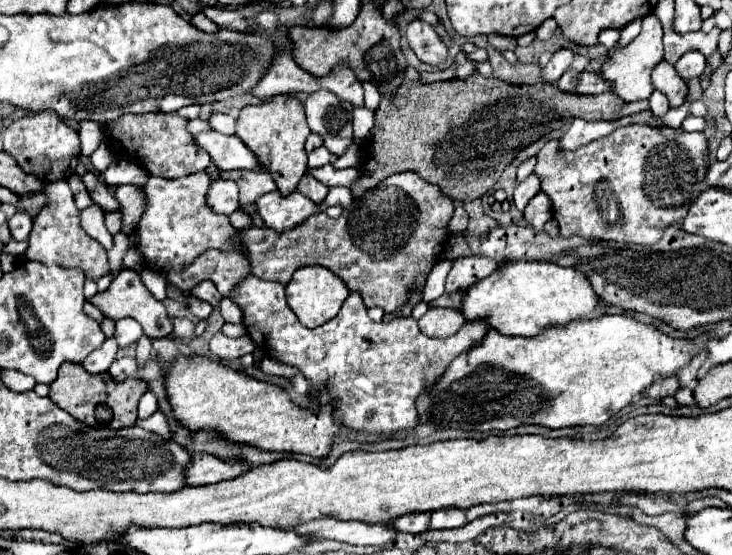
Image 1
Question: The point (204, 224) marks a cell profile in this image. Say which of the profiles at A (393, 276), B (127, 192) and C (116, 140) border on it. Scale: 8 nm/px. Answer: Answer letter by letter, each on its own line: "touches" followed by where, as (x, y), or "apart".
A: touches (239, 241)
B: touches (143, 210)
C: touches (176, 177)

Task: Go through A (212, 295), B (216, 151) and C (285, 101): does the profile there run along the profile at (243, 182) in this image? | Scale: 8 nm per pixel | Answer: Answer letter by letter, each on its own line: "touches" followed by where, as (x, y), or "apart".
A: apart
B: touches (242, 169)
C: touches (271, 177)

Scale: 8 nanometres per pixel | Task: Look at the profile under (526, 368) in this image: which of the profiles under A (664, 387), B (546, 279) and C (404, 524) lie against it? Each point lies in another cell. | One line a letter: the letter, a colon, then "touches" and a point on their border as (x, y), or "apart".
A: touches (655, 379)
B: touches (542, 329)
C: apart

